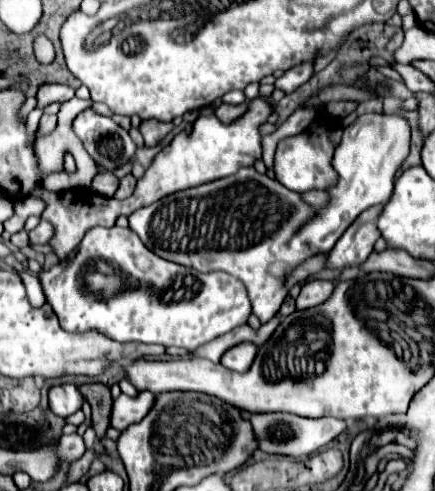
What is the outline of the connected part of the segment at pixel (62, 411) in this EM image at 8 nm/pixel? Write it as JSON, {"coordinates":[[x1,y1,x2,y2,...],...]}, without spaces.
{"coordinates":[[61,384,49,390,49,408,61,418,67,418,73,412,77,412,81,404,83,404,83,396,79,396,75,384]]}

